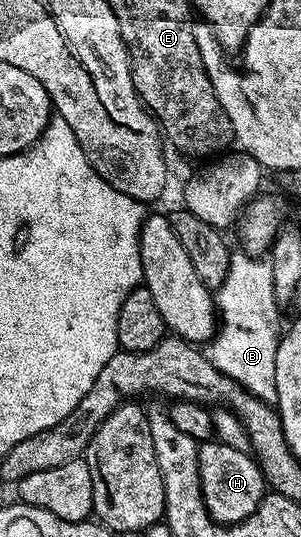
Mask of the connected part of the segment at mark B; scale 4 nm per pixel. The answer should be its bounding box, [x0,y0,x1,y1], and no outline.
[205,250,282,405]

